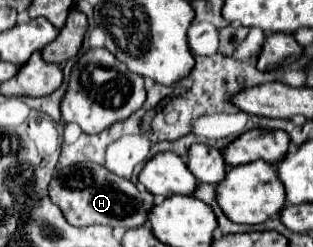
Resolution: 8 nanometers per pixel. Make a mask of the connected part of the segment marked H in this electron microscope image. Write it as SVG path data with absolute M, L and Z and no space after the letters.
M83 162L57 172L49 184L49 196L63 210L67 222L73 226L105 224L113 228L137 228L147 222L147 214L151 212L151 206L155 206L155 196L147 192L145 186L125 180L109 172L105 166L93 162Z

